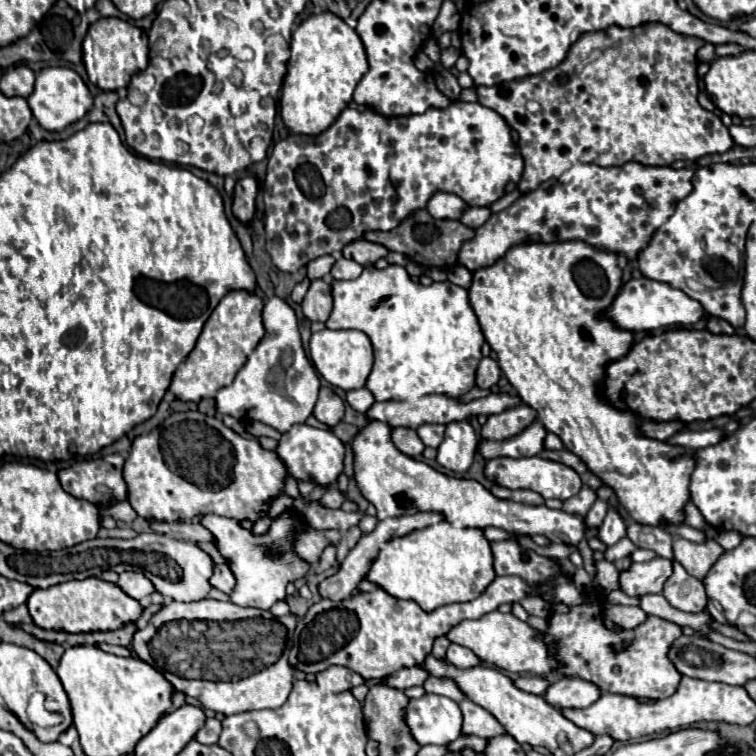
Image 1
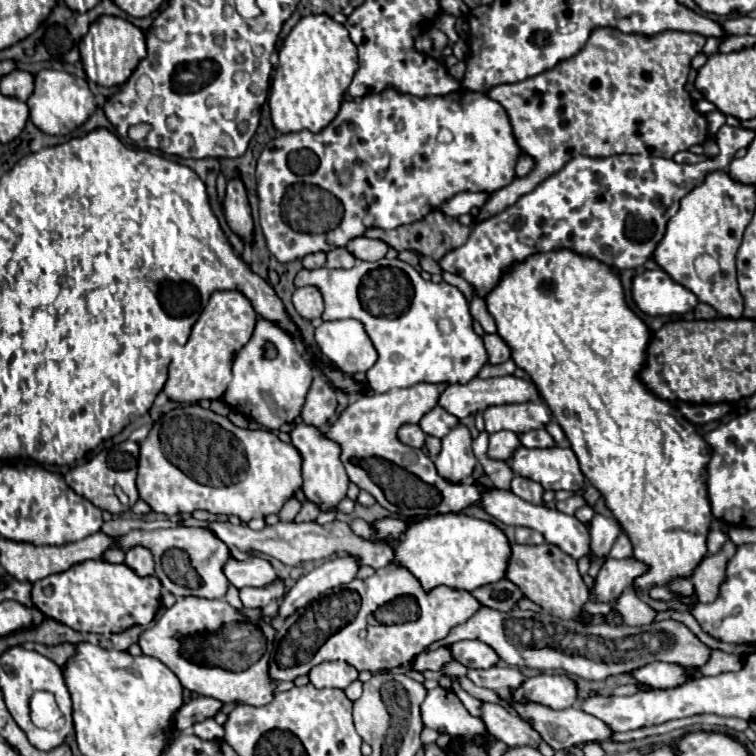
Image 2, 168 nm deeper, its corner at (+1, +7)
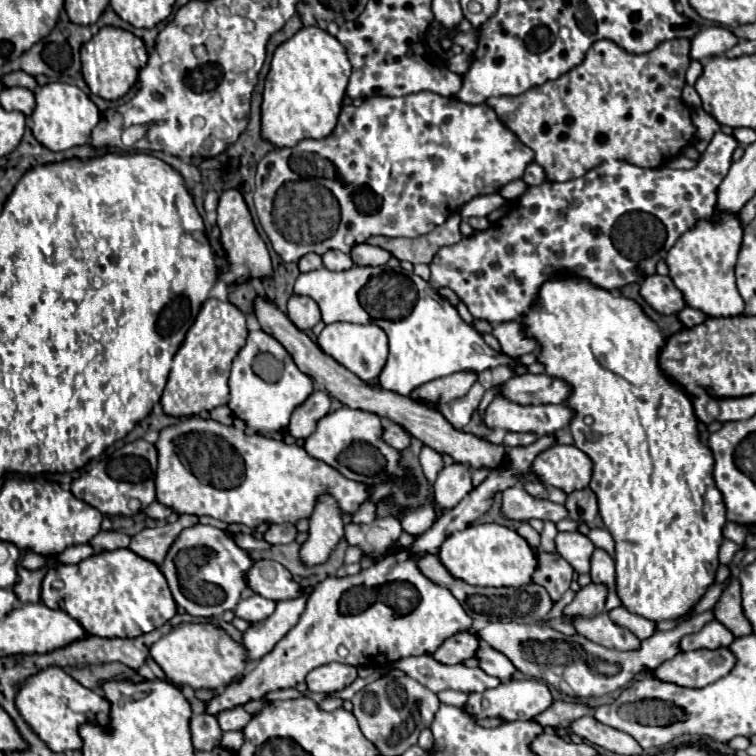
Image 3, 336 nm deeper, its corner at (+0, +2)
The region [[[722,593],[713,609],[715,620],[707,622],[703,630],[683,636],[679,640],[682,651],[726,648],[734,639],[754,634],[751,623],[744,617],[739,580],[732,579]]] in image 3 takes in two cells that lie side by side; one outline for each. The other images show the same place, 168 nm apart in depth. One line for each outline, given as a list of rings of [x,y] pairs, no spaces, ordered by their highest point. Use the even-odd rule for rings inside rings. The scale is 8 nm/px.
[[[732,579],[722,593],[713,609],[715,620],[729,629],[736,638],[754,634],[751,623],[744,617],[739,580]]]
[[[719,621],[707,622],[703,630],[697,633],[683,636],[679,640],[679,647],[682,651],[695,651],[696,649],[720,649],[726,648],[736,639],[731,631],[723,626]]]

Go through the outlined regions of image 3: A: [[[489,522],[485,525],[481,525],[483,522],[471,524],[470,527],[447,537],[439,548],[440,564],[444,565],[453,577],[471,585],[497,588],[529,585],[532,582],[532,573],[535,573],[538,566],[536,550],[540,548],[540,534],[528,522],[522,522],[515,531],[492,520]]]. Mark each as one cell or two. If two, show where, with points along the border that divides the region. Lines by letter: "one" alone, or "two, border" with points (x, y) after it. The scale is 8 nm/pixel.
A: two, border (515, 530), (526, 540), (536, 549)

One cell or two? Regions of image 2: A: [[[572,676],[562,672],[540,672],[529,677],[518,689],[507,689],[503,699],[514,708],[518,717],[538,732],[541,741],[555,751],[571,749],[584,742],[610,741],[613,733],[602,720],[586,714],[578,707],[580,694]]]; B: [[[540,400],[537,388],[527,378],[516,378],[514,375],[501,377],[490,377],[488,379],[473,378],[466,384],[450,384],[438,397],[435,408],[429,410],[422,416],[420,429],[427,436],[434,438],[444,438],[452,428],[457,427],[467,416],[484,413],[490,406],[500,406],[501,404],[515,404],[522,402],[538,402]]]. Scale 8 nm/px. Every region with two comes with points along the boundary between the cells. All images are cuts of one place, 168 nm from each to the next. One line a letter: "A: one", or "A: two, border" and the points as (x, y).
A: two, border (515, 689), (512, 696), (518, 701), (531, 700), (558, 709), (576, 705)
B: two, border (437, 405), (449, 412), (461, 420)

